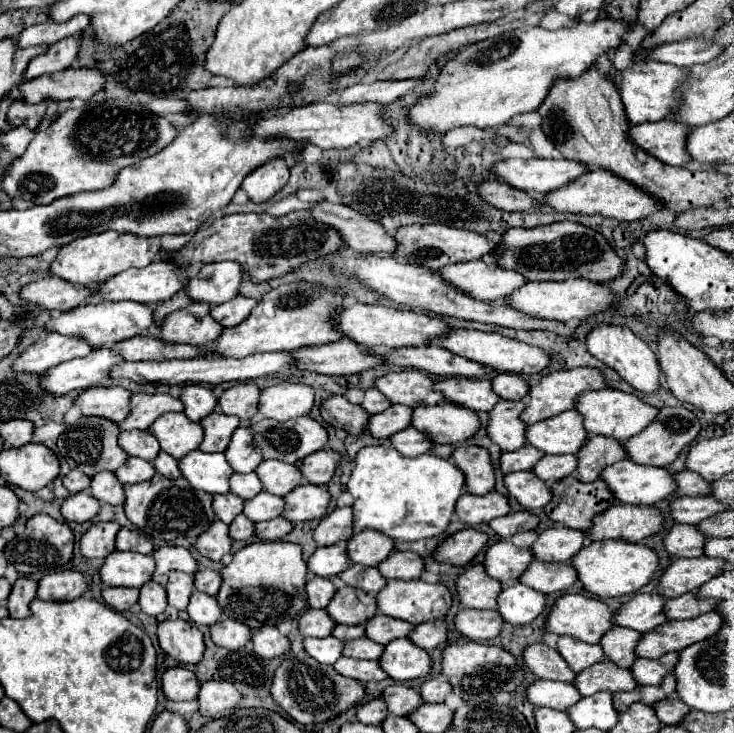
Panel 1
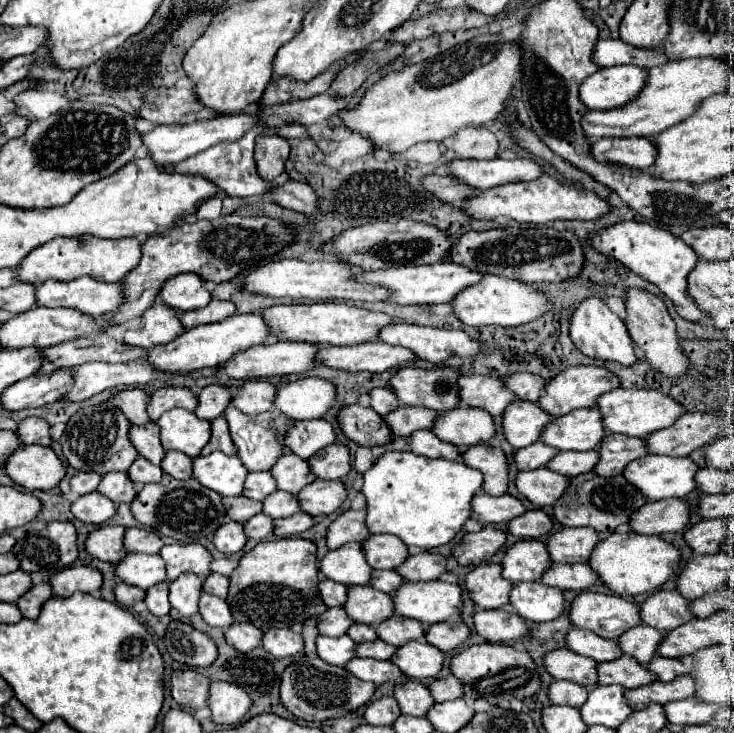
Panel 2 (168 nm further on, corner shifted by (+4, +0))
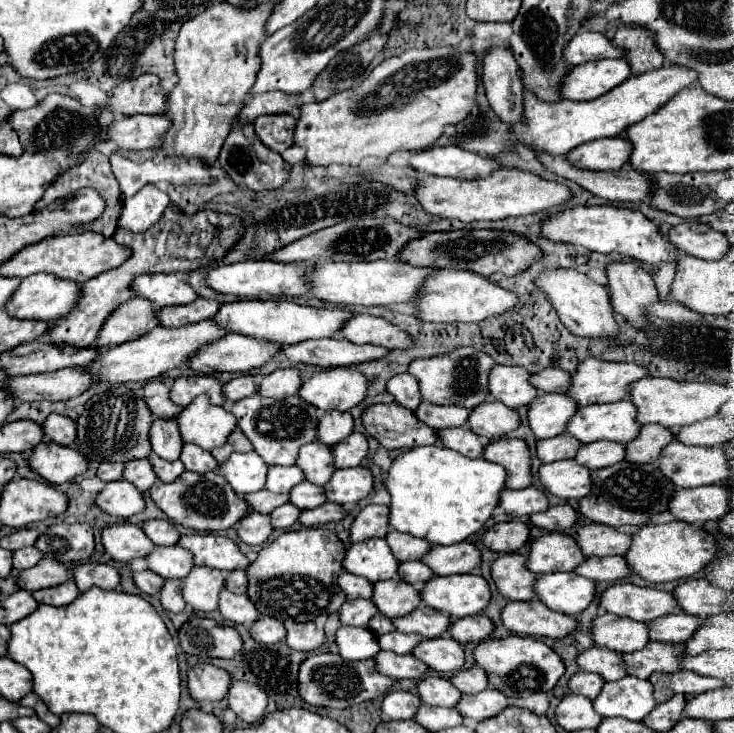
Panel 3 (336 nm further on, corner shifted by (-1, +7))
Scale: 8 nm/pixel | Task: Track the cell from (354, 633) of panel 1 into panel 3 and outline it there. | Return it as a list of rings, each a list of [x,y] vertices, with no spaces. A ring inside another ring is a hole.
[[[383,614],[373,616],[373,620],[369,622],[369,628],[371,628],[377,636],[381,636],[381,634],[387,634],[387,632],[393,632],[393,630],[395,630],[395,626],[393,626],[391,618],[387,618],[387,616],[383,616]]]

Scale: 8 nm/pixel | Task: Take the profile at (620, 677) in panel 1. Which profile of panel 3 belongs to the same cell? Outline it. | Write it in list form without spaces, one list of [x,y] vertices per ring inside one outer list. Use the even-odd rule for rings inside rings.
[[[651,640],[643,650],[623,654],[627,672],[637,678],[649,678],[653,672],[677,672],[681,670],[681,658],[685,656],[683,644],[665,644]]]

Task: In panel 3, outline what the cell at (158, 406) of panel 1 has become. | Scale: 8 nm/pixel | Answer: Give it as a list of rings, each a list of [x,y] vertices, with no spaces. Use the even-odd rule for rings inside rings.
[[[185,376],[177,378],[171,386],[171,400],[179,406],[191,404],[199,394],[207,394],[213,404],[225,406],[225,396],[223,396],[223,384],[215,380],[213,376]]]

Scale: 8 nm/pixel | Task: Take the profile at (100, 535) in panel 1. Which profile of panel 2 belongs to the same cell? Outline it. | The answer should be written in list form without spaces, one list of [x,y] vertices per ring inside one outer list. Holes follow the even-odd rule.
[[[102,525],[88,535],[84,545],[86,545],[88,555],[92,555],[100,561],[118,563],[126,555],[124,545],[122,545],[122,537],[124,537],[124,527]]]

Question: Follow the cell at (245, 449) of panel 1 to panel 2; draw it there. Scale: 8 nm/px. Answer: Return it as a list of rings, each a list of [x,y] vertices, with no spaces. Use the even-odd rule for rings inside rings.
[[[228,407],[224,411],[224,417],[230,423],[230,437],[238,449],[238,457],[240,457],[242,465],[248,471],[268,471],[282,453],[278,439],[280,439],[280,435],[284,435],[284,431],[288,431],[288,427],[292,427],[292,421],[288,421],[288,417],[280,415],[276,409],[270,409],[260,415],[244,415],[242,411]]]

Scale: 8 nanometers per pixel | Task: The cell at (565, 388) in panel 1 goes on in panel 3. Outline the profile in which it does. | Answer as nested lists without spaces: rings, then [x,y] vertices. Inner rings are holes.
[[[589,358],[573,374],[573,384],[567,394],[573,396],[579,406],[605,404],[605,400],[617,402],[629,398],[631,384],[645,376],[649,376],[649,372],[637,364],[601,362],[597,358]]]

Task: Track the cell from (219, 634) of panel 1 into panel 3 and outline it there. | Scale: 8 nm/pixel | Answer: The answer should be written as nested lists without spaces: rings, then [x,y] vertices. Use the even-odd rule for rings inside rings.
[[[259,618],[249,628],[249,632],[253,632],[253,638],[263,644],[277,644],[277,642],[285,640],[285,634],[287,634],[283,622],[275,620],[275,618]]]

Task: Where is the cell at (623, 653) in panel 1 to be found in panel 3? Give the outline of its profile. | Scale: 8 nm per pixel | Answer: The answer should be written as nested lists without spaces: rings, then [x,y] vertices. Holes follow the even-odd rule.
[[[687,612],[669,614],[649,624],[651,626],[649,638],[657,642],[685,642],[701,628],[701,624],[703,620],[699,616],[691,616]]]

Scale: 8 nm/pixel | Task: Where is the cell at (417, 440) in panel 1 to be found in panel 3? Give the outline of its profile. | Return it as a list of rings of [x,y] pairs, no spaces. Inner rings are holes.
[[[469,426],[443,428],[443,430],[437,430],[437,434],[439,434],[443,446],[461,452],[467,458],[479,458],[479,456],[483,456],[485,442]]]

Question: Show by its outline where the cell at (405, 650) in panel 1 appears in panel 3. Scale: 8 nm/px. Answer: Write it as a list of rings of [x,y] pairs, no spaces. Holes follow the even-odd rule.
[[[447,636],[441,638],[433,638],[433,640],[423,640],[415,650],[413,656],[417,656],[419,660],[423,660],[425,664],[429,664],[431,670],[435,672],[453,672],[453,670],[461,670],[465,664],[465,650],[463,646]]]

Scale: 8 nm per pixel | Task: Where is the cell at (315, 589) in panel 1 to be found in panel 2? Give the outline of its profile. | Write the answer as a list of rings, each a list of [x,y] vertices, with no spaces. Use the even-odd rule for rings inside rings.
[[[322,579],[318,583],[318,593],[326,607],[342,607],[346,599],[346,591],[348,591],[346,585],[330,581],[330,579]]]

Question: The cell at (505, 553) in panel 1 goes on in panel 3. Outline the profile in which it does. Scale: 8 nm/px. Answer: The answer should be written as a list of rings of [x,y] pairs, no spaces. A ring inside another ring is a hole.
[[[549,532],[531,544],[527,566],[535,574],[569,572],[585,562],[585,554],[571,534]]]

